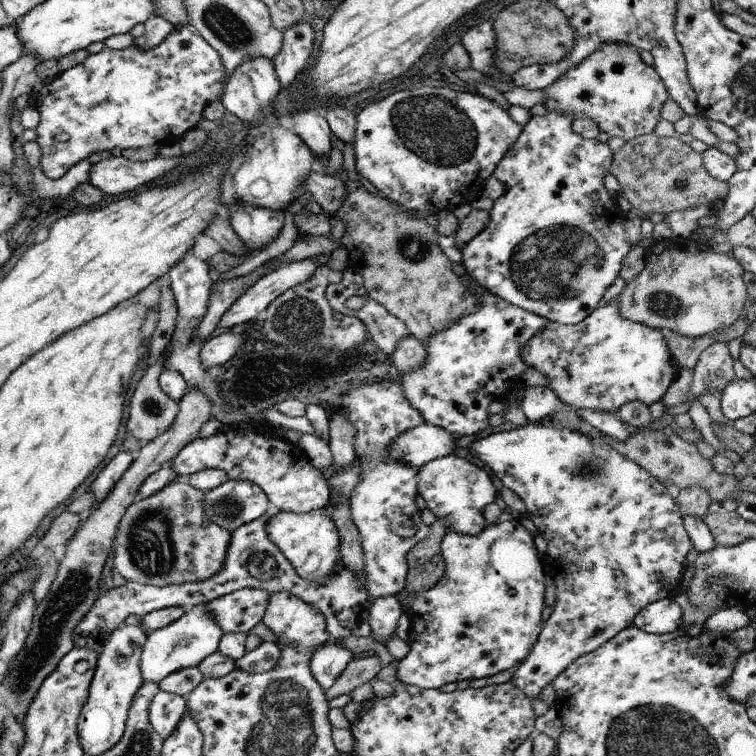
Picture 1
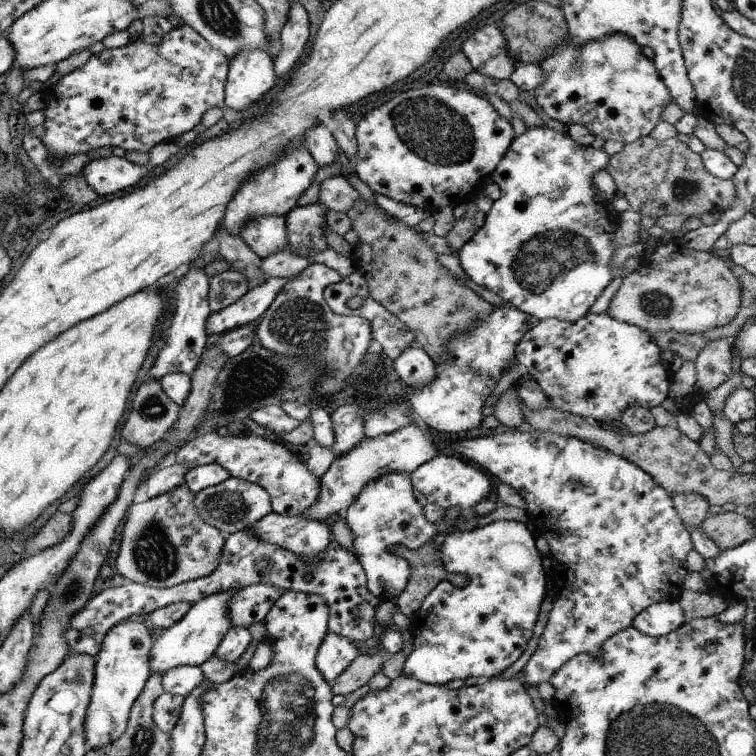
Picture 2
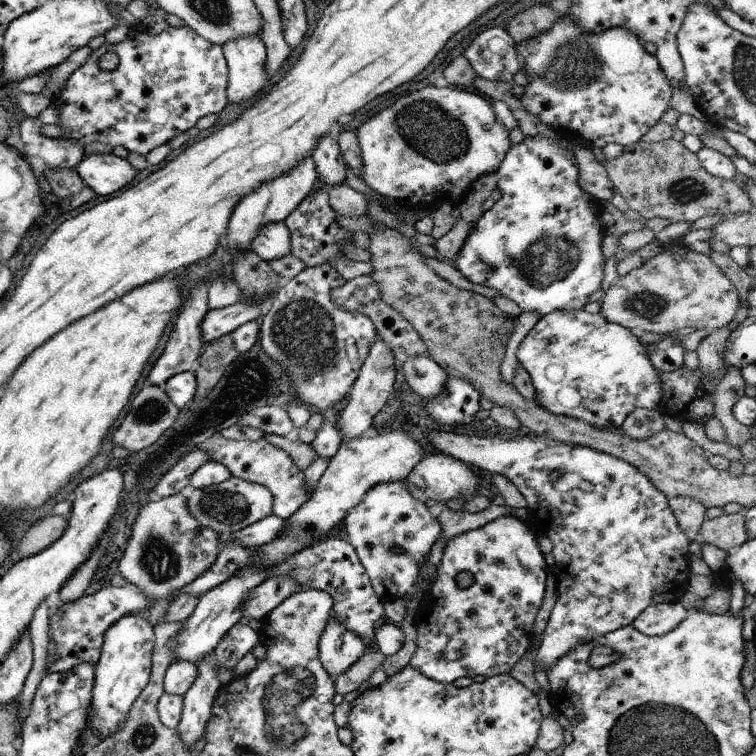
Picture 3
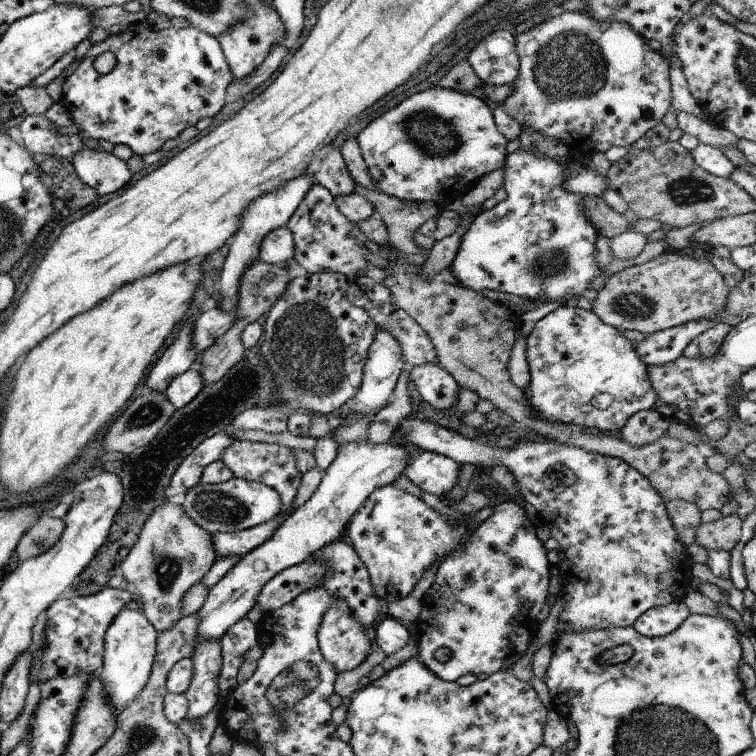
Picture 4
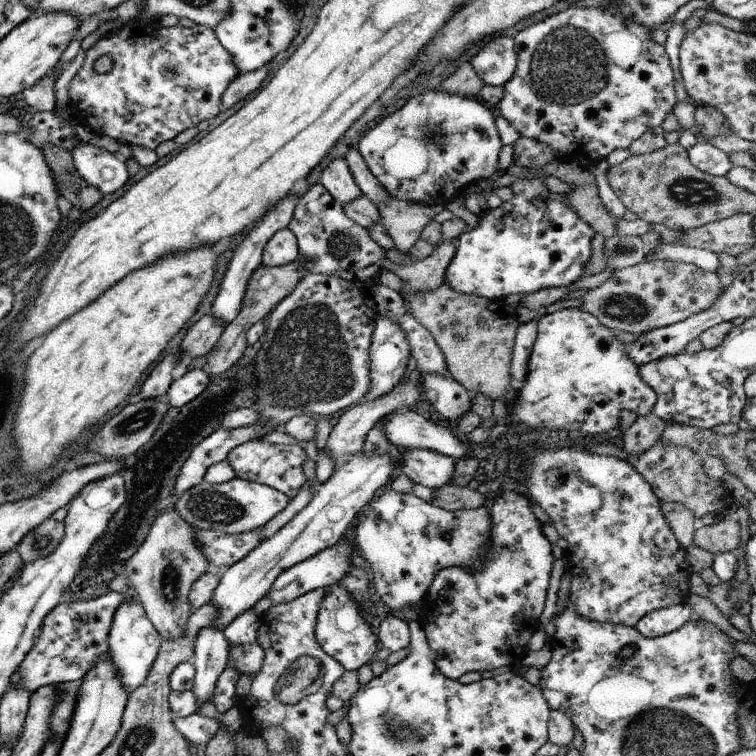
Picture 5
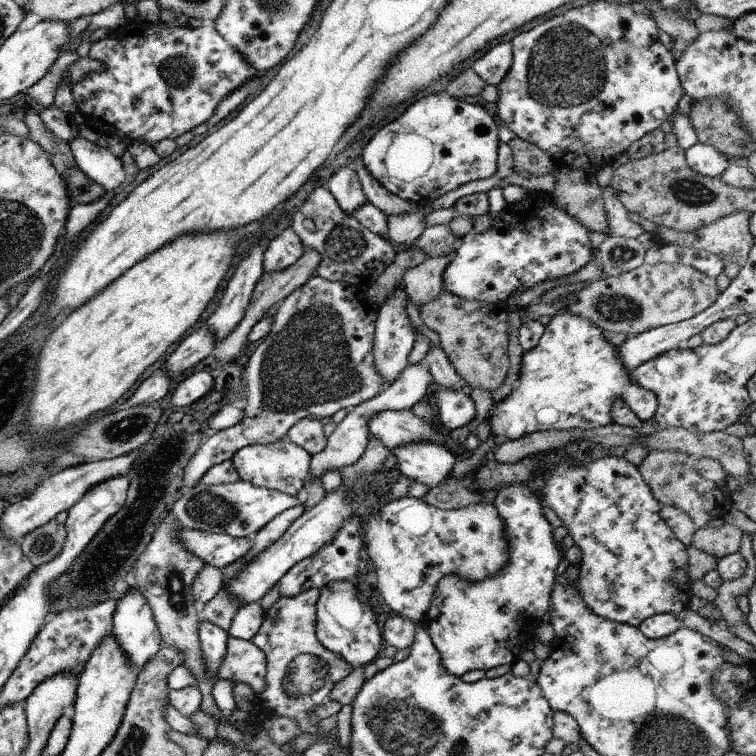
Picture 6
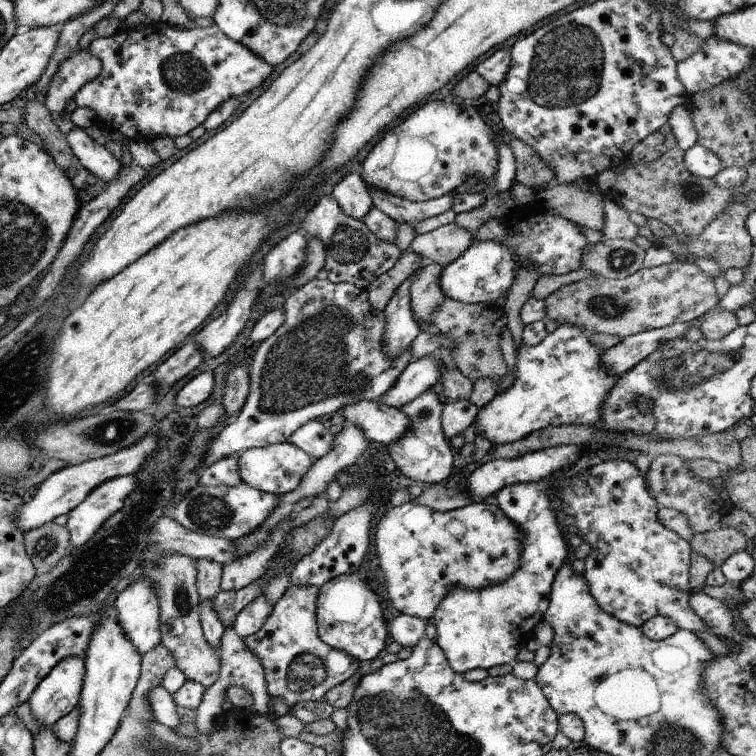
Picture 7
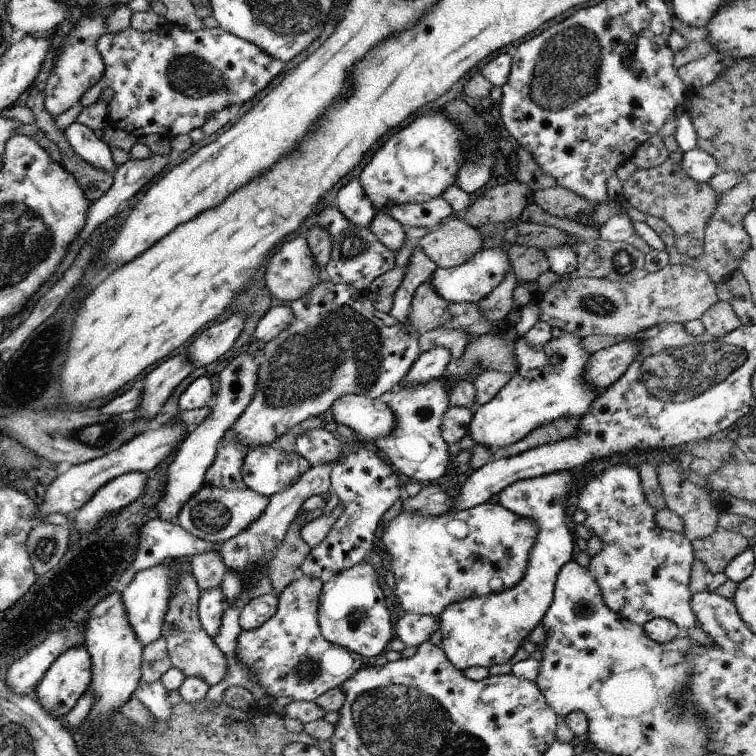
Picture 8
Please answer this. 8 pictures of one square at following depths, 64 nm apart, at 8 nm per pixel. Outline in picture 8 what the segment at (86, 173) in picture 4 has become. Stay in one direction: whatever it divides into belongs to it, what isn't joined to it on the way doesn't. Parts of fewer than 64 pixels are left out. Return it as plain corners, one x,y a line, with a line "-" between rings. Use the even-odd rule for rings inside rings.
73,122
64,131
64,138
71,146
71,149
85,164
100,168
104,171
113,172
115,164
113,162
110,148
101,139
93,134
87,126

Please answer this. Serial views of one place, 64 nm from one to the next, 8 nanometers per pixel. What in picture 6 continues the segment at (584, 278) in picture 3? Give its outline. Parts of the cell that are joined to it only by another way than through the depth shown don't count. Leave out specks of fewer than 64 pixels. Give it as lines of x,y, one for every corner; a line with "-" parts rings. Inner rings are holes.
529,191
525,192
525,197
513,204
506,204
497,214
491,215
493,226
485,232
474,234
470,231
467,235
462,235
443,272
442,289
449,294
465,298
465,300
477,300
487,303
503,301
519,288
525,290
544,281
551,281
566,275
577,272
591,259
592,249
587,231
577,220
567,216
563,210
555,208
553,200
548,193
532,192
530,198

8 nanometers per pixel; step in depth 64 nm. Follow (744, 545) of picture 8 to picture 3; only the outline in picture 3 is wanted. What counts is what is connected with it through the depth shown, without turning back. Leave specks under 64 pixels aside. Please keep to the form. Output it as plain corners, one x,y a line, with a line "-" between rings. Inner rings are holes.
742,512
722,514
711,520
705,518
699,527
697,539
729,554
746,541

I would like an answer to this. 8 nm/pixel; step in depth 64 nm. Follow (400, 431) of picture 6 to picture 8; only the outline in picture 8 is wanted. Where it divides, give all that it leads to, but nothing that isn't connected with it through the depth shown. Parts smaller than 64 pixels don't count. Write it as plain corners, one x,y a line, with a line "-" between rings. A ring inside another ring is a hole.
351,393
342,394
331,403
326,420
330,425
347,426
366,444
379,435
386,435
394,425
393,415
385,403

